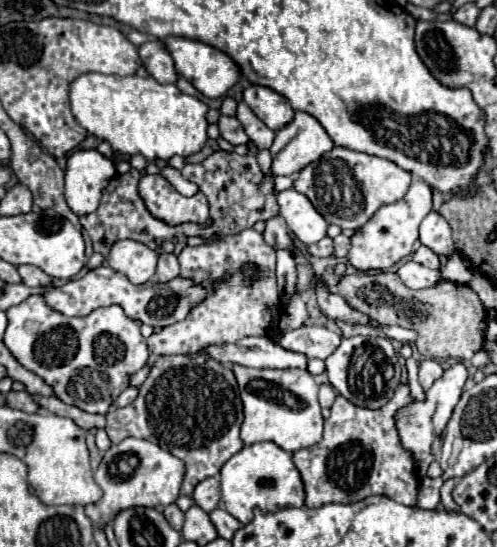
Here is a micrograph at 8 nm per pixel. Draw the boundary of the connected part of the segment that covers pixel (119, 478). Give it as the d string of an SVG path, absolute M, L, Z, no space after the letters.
M125 438L119 444L113 444L105 454L95 470L93 478L101 486L103 496L101 500L87 504L85 512L91 518L97 530L103 530L121 510L127 508L165 508L173 504L179 496L179 488L183 482L185 464L175 458L173 454L161 450L159 446L141 440L141 438Z

